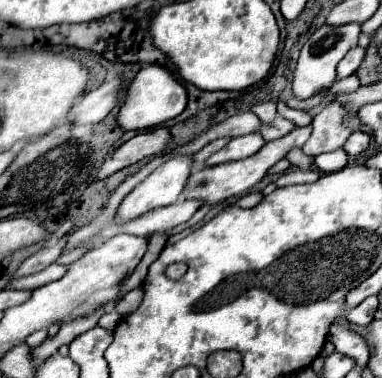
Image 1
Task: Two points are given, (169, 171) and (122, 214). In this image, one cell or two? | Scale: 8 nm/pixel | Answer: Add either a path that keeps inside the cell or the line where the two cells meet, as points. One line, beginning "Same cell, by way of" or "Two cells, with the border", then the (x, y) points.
Same cell, by way of (146, 197)

